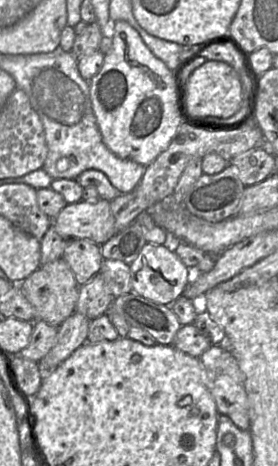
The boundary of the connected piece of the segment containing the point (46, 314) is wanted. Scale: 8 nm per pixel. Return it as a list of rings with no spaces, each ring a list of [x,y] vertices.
[[[63,258],[40,265],[20,284],[20,288],[35,309],[36,320],[59,326],[76,311],[79,288],[74,273]]]

